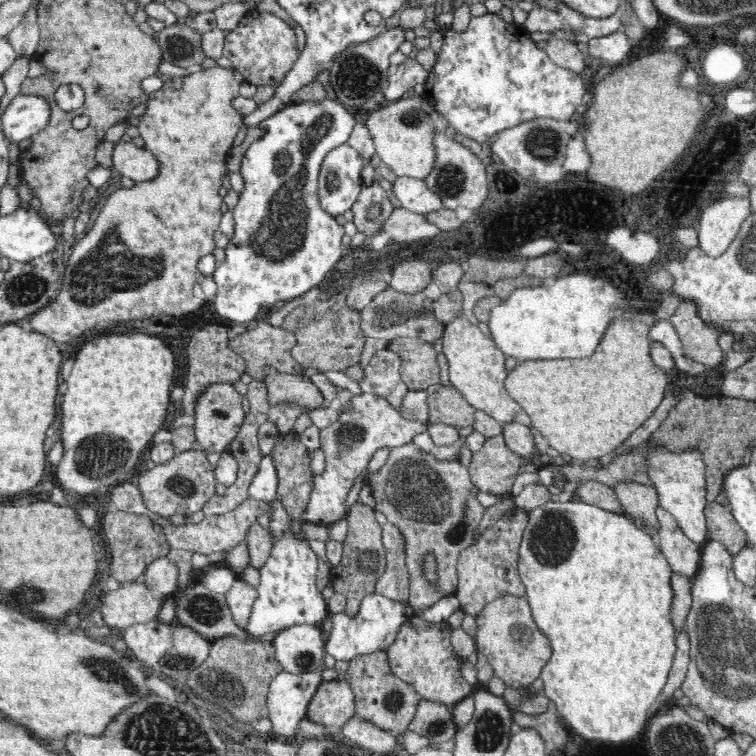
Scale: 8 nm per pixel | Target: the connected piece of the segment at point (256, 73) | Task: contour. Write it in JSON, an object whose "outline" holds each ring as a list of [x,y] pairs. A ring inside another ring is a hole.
{"outline":[[[249,11],[239,23],[225,35],[223,55],[231,59],[232,66],[257,87],[260,85],[280,86],[285,76],[298,60],[296,34],[284,20],[266,11]]]}

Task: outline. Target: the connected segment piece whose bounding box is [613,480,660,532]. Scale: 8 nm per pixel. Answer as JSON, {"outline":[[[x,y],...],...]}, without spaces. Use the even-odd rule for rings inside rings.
{"outline":[[[626,480],[613,491],[617,495],[621,506],[634,514],[634,517],[642,518],[642,521],[649,522],[650,526],[656,527],[659,532],[659,522],[657,521],[656,509],[659,506],[657,494],[646,484],[639,484],[632,480]]]}

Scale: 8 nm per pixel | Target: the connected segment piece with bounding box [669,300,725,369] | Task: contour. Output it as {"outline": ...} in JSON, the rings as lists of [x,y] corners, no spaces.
{"outline":[[[683,300],[669,320],[691,359],[713,369],[721,367],[725,355],[717,338],[725,331],[716,324],[702,321],[694,301]]]}

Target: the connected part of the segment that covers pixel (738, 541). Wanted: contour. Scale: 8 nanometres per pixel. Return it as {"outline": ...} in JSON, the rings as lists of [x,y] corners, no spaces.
{"outline":[[[707,502],[704,509],[707,530],[711,538],[718,539],[732,555],[738,554],[744,546],[749,545],[746,533],[738,524],[726,505]]]}

